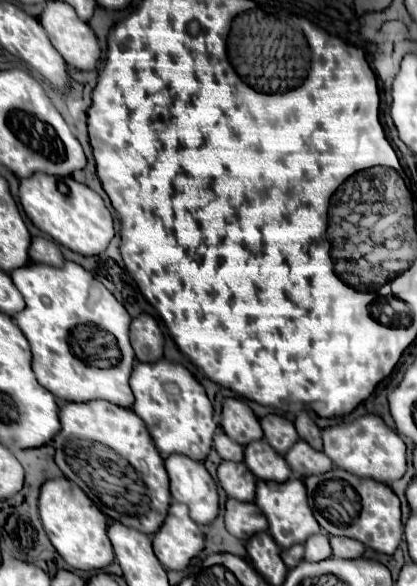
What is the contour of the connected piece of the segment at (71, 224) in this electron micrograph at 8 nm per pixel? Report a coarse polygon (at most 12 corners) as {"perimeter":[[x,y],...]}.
{"perimeter":[[73,177],[21,179],[35,227],[79,255],[115,235],[103,199]]}

